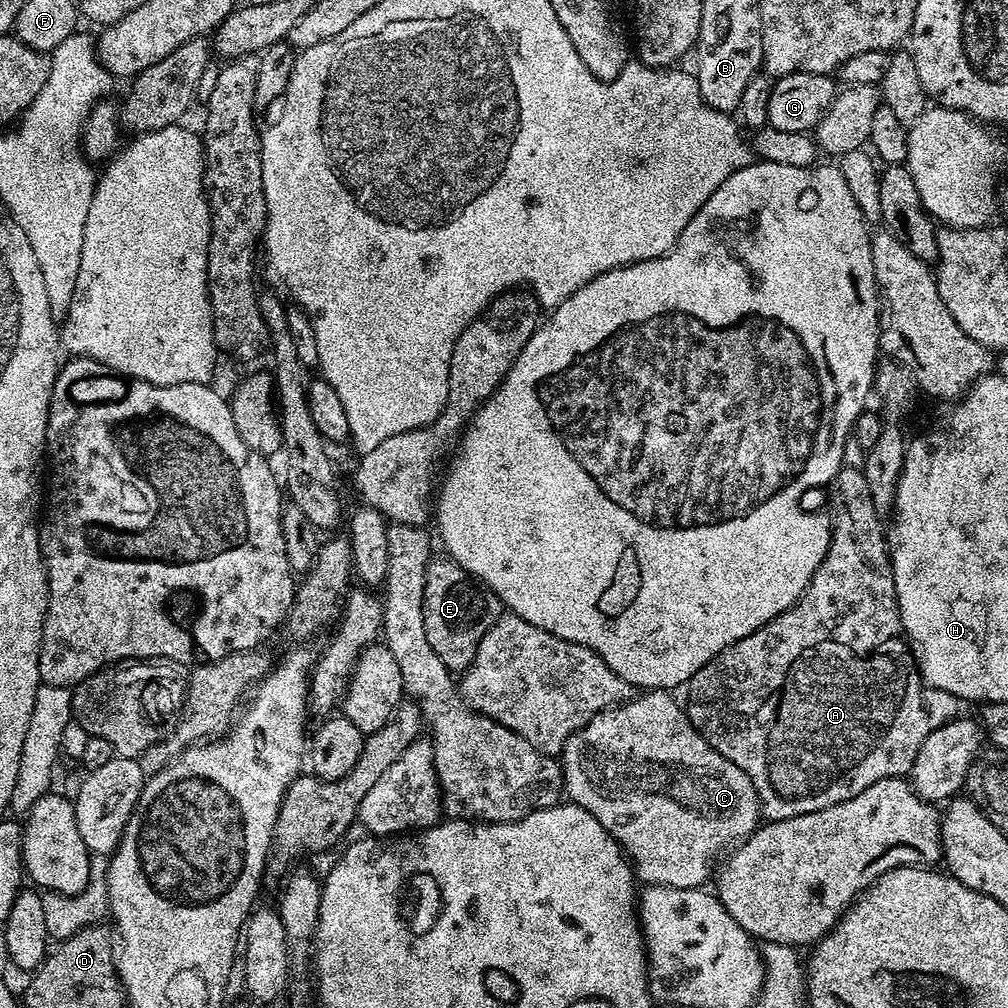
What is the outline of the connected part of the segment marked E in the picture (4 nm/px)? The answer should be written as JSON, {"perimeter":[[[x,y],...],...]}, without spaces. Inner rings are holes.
{"perimeter":[[[434,558],[426,566],[426,594],[424,595],[424,621],[426,622],[426,639],[430,641],[430,646],[438,658],[450,670],[456,670],[461,667],[460,659],[465,656],[465,661],[471,662],[476,658],[478,642],[494,626],[494,622],[502,615],[502,605],[497,596],[489,590],[485,584],[477,583],[475,579],[469,577],[462,566],[455,564],[451,558]]]}

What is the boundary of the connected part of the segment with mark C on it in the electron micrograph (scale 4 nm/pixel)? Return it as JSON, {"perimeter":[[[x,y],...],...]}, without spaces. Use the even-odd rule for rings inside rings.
{"perimeter":[[[644,690],[633,695],[632,699],[624,701],[623,704],[617,704],[604,712],[599,712],[594,718],[590,718],[590,722],[586,722],[586,726],[576,731],[564,747],[562,753],[563,791],[571,803],[594,814],[594,818],[598,818],[600,825],[618,841],[621,852],[630,861],[636,873],[637,881],[645,885],[698,888],[707,885],[707,880],[709,883],[714,872],[714,865],[717,863],[716,855],[720,851],[723,853],[729,846],[735,845],[744,837],[749,836],[751,832],[756,831],[761,823],[762,813],[760,799],[754,790],[752,779],[742,770],[738,770],[738,766],[729,764],[726,758],[722,758],[722,754],[718,754],[718,750],[709,746],[706,738],[702,738],[694,725],[689,722],[687,711],[682,707],[681,701],[679,704],[672,696],[675,695],[668,690]]]}

